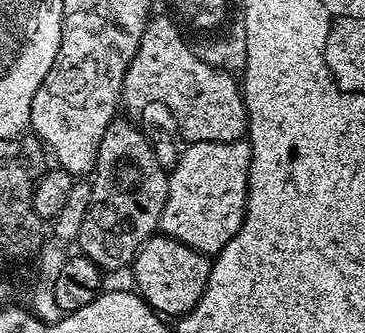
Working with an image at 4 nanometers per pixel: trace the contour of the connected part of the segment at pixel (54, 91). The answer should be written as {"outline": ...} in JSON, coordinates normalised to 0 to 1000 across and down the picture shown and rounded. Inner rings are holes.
{"outline":[[[164,150],[88,291],[79,381],[126,435],[142,474],[148,465],[148,486],[162,502],[203,535],[227,538],[247,529],[266,495],[274,426],[293,375],[318,354],[342,237],[299,237],[299,225],[277,225],[277,213],[288,213],[288,201],[266,201],[277,177],[233,189],[233,201],[167,201],[153,177],[167,177]]]}

